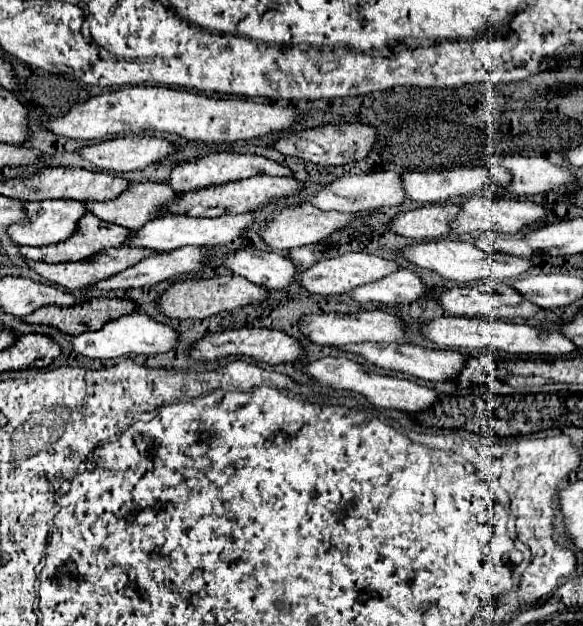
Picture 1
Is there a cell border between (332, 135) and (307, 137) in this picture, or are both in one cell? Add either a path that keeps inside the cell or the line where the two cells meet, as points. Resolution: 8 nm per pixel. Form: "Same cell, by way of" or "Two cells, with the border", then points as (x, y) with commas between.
Same cell, by way of (320, 138)

